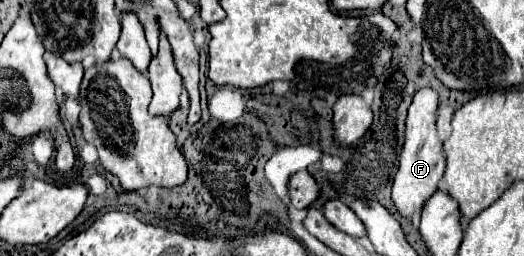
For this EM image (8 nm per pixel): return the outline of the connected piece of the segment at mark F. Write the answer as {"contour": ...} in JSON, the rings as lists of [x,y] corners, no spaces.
{"contour":[[[421,88],[415,94],[413,104],[409,106],[407,112],[405,142],[399,156],[399,170],[395,174],[393,190],[391,190],[391,198],[397,206],[397,212],[407,220],[411,220],[415,212],[423,210],[425,202],[433,196],[433,192],[437,192],[445,170],[443,146],[439,142],[437,128],[435,128],[435,110],[437,110],[437,92],[433,88]]]}

